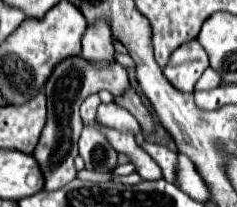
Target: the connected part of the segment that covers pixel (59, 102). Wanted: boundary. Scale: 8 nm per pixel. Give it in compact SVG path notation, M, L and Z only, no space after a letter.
M76 55L76 57L66 57L64 61L60 61L54 67L52 75L46 81L48 121L46 121L42 137L34 149L36 161L40 163L40 167L44 167L44 179L46 179L44 189L46 191L60 189L76 177L74 159L78 157L78 137L80 137L80 129L82 129L82 123L80 123L82 101L88 95L98 93L102 89L108 89L116 97L116 95L122 95L126 87L128 87L128 75L116 59L114 59L114 65L100 69L100 67L92 65L90 61L86 61L82 55Z

